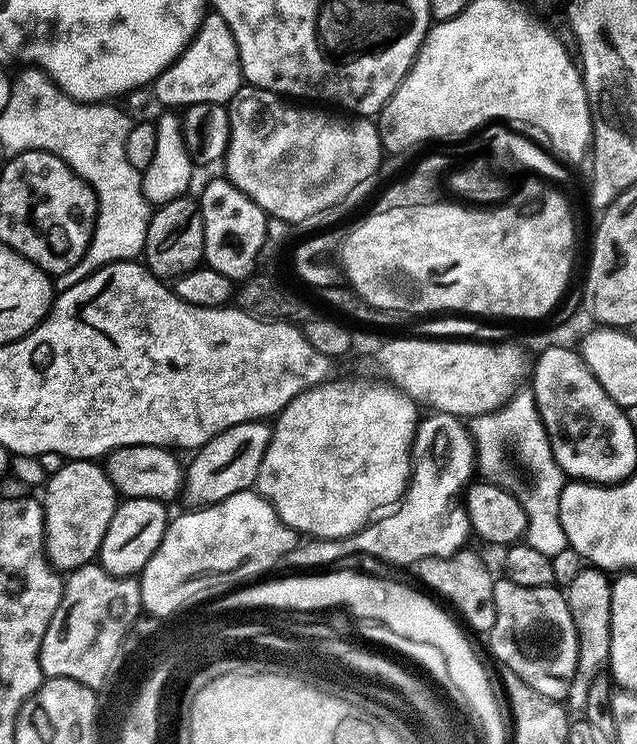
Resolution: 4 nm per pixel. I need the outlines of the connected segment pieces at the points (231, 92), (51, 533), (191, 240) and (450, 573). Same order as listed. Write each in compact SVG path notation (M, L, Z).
M211 11L205 13L199 30L178 59L153 81L152 90L161 107L180 110L190 105L227 105L235 99L243 84L240 51L234 42L233 32L221 15Z
M68 460L61 469L47 477L44 506L44 547L53 568L61 573L73 572L99 557L106 526L114 518L118 493L111 477L96 460Z
M185 194L159 205L149 215L142 260L146 267L161 278L175 278L201 267L204 259L204 223L200 205Z
M461 550L452 556L435 556L420 560L414 565L414 572L416 572L417 578L425 584L423 587L429 593L435 594L441 601L449 600L449 602L444 602L451 605L457 613L460 611L464 615L463 623L469 629L472 627L476 632L487 634L492 631L495 624L494 586L496 580L494 575L492 576L491 570L484 565L483 558L468 551Z

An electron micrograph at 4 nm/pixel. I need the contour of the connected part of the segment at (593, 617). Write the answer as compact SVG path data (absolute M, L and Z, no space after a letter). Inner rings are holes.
M591 566L581 567L578 578L566 586L570 618L574 618L574 630L578 634L578 670L568 691L566 704L569 709L583 709L587 702L588 691L598 680L600 671L608 668L610 654L610 602L612 601L612 580L607 571Z

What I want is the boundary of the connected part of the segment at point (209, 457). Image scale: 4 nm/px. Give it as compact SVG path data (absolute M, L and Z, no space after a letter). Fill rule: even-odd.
M263 419L247 420L230 430L218 433L210 442L195 449L191 464L186 468L186 496L196 506L217 504L235 492L247 492L256 483L268 444L272 440L273 425Z

